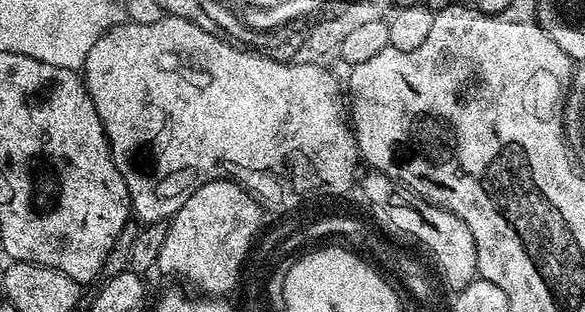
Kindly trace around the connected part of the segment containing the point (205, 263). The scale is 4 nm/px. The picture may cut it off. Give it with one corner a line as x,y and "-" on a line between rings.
229,179
209,181
192,193
170,219
156,267
165,275
186,282
181,283
186,287
194,286
189,288
202,295
229,296
225,294
236,291
239,286
234,281
238,265
251,254
255,239
262,233
263,216
260,203
237,182

